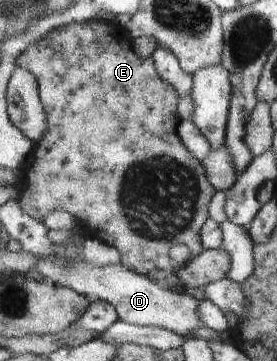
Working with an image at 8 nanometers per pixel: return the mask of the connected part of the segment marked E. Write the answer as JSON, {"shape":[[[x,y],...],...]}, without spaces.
{"shape":[[[87,20],[84,22],[73,22],[61,28],[53,28],[47,37],[29,46],[17,60],[18,67],[25,68],[38,81],[38,90],[42,103],[45,103],[47,119],[49,119],[49,129],[43,134],[40,142],[36,143],[36,148],[29,161],[28,167],[23,172],[23,183],[20,189],[19,205],[24,213],[43,222],[44,219],[54,211],[63,210],[69,212],[79,221],[83,227],[85,235],[99,238],[105,243],[116,247],[122,255],[123,265],[132,269],[139,275],[147,276],[150,280],[169,290],[175,289],[182,284],[179,278],[179,268],[169,257],[169,249],[177,243],[186,245],[191,253],[191,258],[201,255],[204,250],[200,233],[205,222],[209,219],[209,203],[213,195],[217,193],[214,185],[209,181],[204,165],[185,147],[178,134],[178,127],[181,122],[178,114],[178,103],[180,95],[172,85],[169,85],[157,71],[155,60],[152,57],[142,58],[134,50],[132,33],[126,26],[120,26],[116,21],[109,20]]]}

